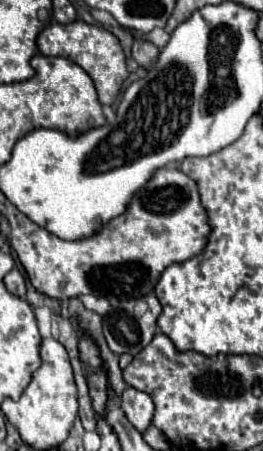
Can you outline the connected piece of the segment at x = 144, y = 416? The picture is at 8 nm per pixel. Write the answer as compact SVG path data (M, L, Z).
M126 388L120 398L122 398L122 410L124 410L128 422L140 434L144 434L152 426L152 418L154 418L152 398L136 388Z

